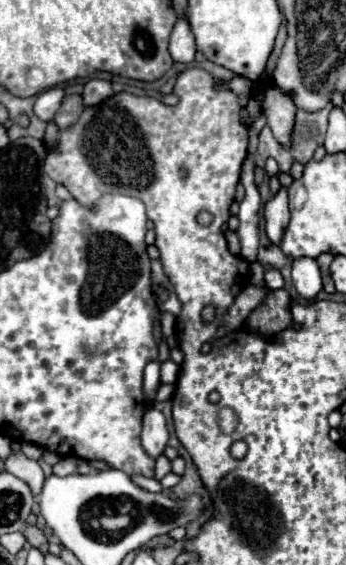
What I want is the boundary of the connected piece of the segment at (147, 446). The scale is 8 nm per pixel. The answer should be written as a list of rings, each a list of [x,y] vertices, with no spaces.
[[[149,408],[143,416],[143,432],[141,432],[143,450],[151,458],[157,458],[163,454],[167,446],[167,438],[169,438],[169,432],[167,432],[165,416],[157,408]]]

